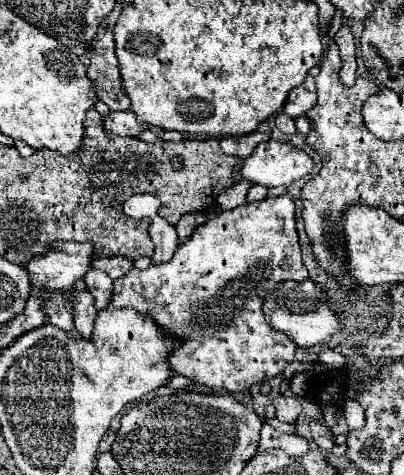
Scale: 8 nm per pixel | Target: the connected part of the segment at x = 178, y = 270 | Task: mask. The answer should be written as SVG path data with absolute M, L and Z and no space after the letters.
M283 194L225 210L213 220L197 226L195 232L177 246L169 262L151 264L145 270L131 268L125 276L113 282L109 306L131 306L139 314L147 314L161 330L167 330L175 340L181 342L167 362L173 374L189 378L189 382L195 386L237 392L275 378L289 362L293 362L297 344L291 336L267 324L263 316L263 302L267 292L279 282L307 280L307 276L309 274L301 260L301 248L295 230L295 204L289 194Z

